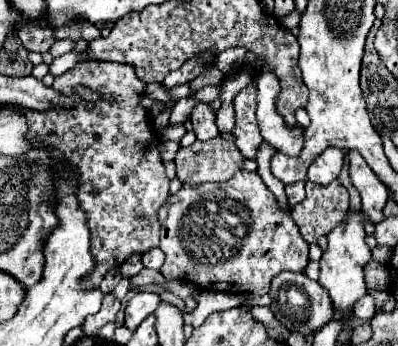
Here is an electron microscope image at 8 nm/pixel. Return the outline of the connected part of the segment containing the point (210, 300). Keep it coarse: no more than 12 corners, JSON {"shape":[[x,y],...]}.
{"shape":[[203,290],[198,306],[182,312],[185,324],[200,326],[213,312],[241,306],[238,295]]}

